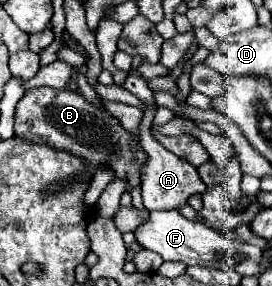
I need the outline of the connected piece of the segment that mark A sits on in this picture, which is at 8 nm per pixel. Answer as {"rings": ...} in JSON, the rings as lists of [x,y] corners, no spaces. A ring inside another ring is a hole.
{"rings":[[[136,55],[132,60],[132,70],[129,72],[123,88],[140,98],[148,108],[144,110],[144,116],[139,125],[141,146],[147,154],[147,162],[141,169],[141,194],[143,194],[143,204],[145,208],[151,210],[165,210],[165,208],[179,208],[185,206],[187,200],[195,194],[203,194],[207,190],[207,186],[203,184],[203,180],[199,178],[195,166],[191,166],[187,160],[179,158],[175,154],[166,150],[152,135],[150,127],[156,114],[155,100],[152,91],[148,87],[148,82],[143,79],[137,72],[137,68],[141,65],[143,59]]]}

